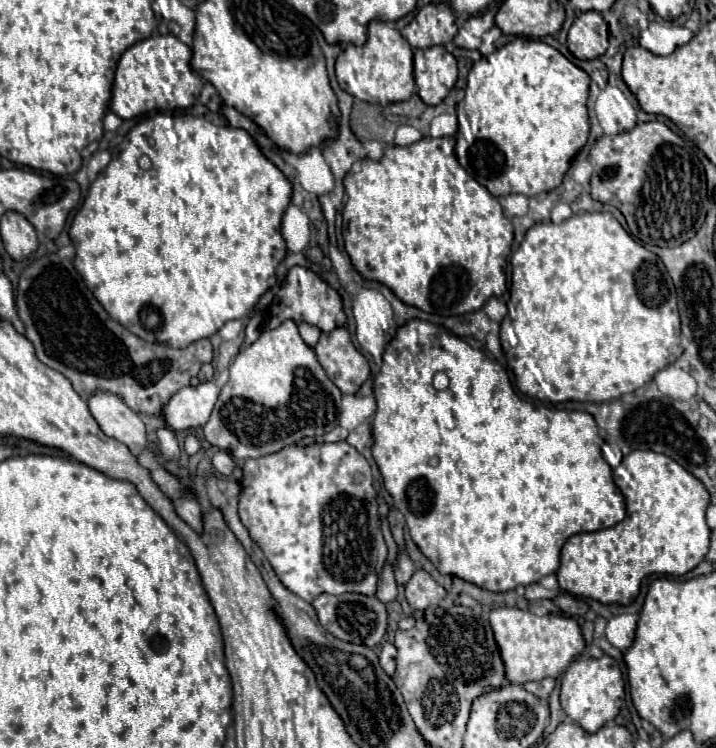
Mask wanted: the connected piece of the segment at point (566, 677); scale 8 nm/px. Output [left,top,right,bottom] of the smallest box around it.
[561,656,625,732]

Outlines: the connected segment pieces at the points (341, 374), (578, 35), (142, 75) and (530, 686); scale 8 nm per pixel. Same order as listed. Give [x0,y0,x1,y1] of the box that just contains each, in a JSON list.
[[315,326,371,394],[566,12,609,60],[109,36,203,120],[525,678,555,698]]

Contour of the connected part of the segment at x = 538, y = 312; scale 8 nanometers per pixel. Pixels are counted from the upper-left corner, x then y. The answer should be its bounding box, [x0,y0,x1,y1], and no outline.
[500,212,683,404]

